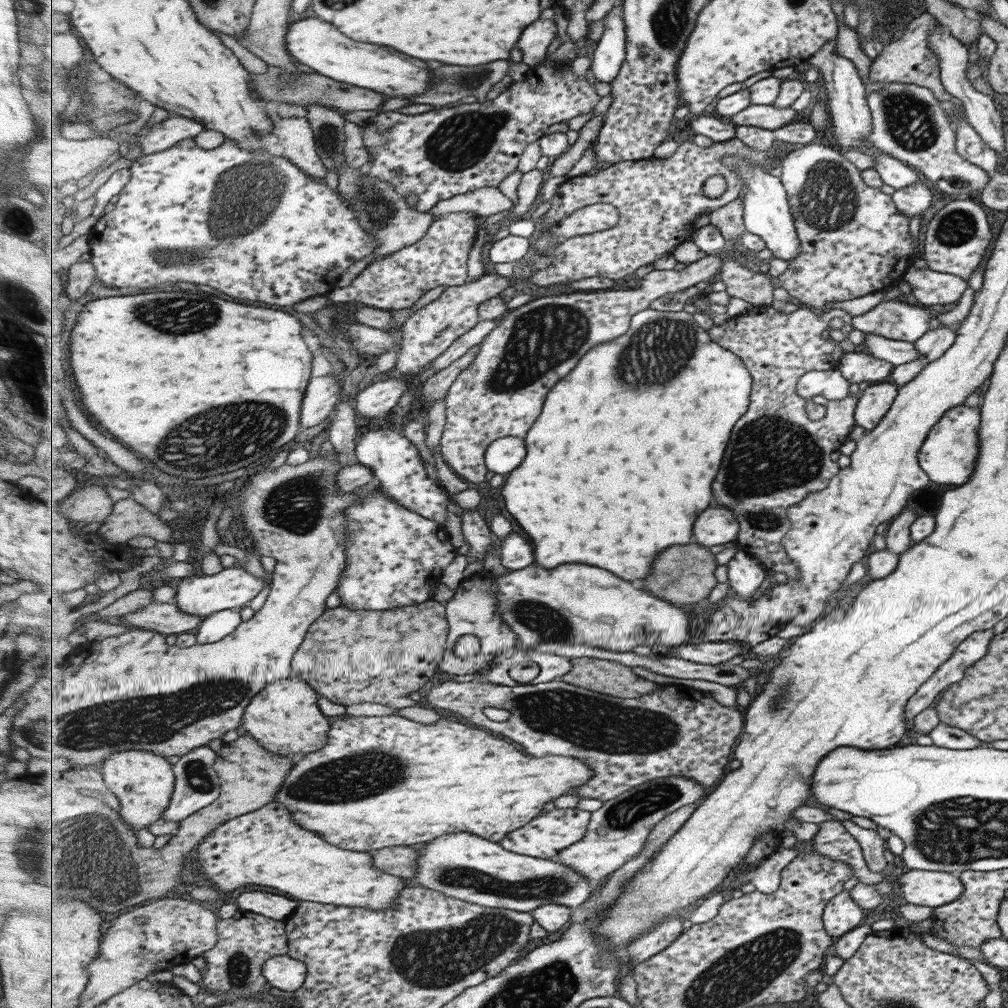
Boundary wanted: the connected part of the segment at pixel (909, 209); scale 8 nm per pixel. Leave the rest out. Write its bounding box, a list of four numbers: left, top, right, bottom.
[890,181,931,220]

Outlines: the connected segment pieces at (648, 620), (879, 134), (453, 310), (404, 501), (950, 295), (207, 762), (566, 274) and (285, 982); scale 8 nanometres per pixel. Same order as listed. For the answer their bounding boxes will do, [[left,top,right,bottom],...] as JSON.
[[489,564,691,653],[864,83,990,193],[395,274,515,374],[356,429,447,526],[901,250,968,309],[164,745,222,823],[529,137,771,288],[264,955,308,993]]

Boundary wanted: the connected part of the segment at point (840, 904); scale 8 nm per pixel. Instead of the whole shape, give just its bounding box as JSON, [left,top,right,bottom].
[823,881,866,937]

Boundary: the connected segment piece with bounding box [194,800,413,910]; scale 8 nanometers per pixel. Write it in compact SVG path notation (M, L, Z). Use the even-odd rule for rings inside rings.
M278 800L270 802L268 806L257 810L256 812L245 814L244 816L233 818L233 820L225 822L224 825L219 825L219 828L216 828L208 837L206 837L194 850L195 856L195 866L197 866L197 871L205 874L207 879L213 885L215 885L221 891L227 890L239 890L239 888L245 888L245 886L253 886L253 884L257 884L257 886L269 886L269 888L279 888L279 892L285 892L285 894L291 894L291 896L295 896L295 898L299 898L299 900L313 900L313 902L319 902L327 905L335 905L335 906L358 906L358 907L367 907L368 909L373 910L387 910L390 909L395 903L396 898L399 896L401 890L405 890L405 888L409 888L413 886L411 884L405 884L405 880L394 876L393 874L389 874L387 872L383 872L374 866L374 862L372 859L371 852L353 852L353 850L339 850L337 846L333 846L333 844L329 844L329 842L325 842L319 834L315 834L315 832L309 832L309 830L305 830L305 828L301 828L293 818L295 816L291 816L293 812L289 811L289 808L283 804L281 804Z

